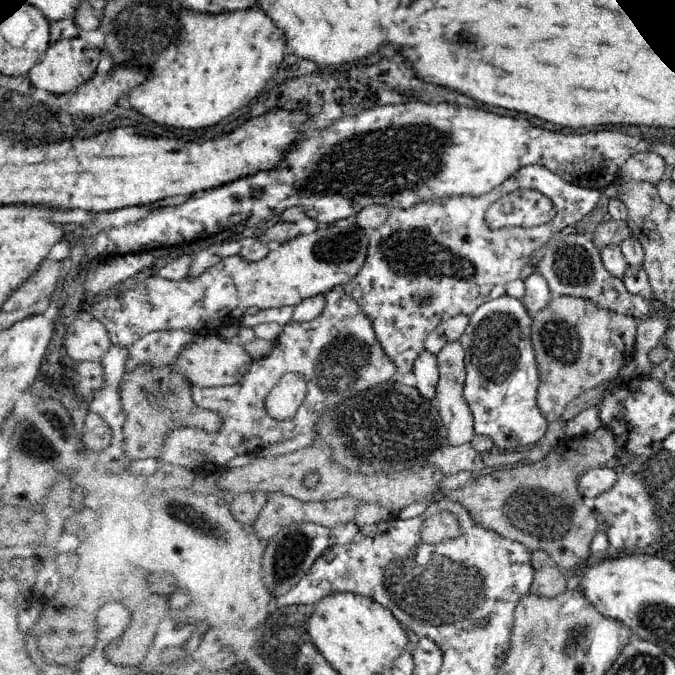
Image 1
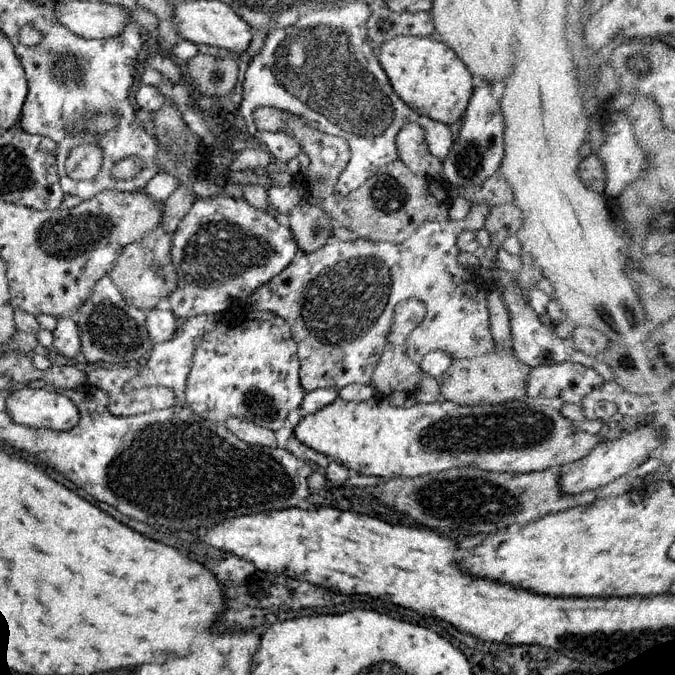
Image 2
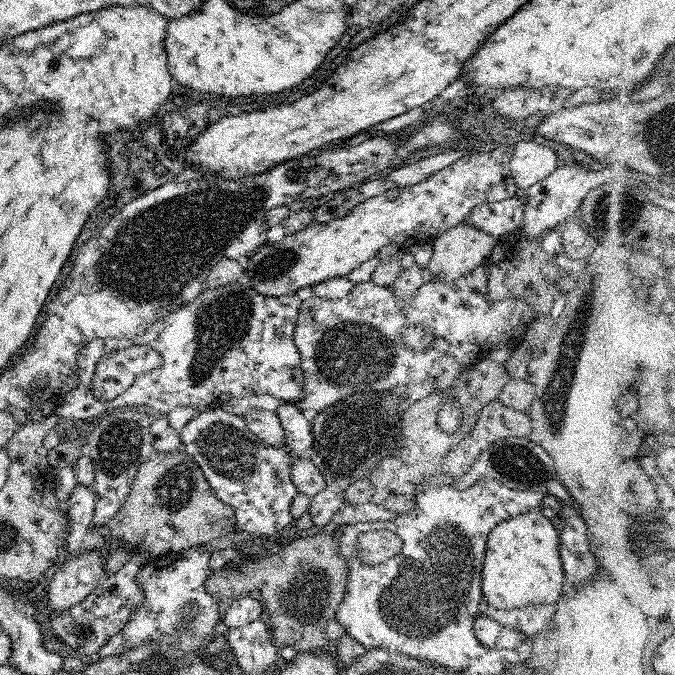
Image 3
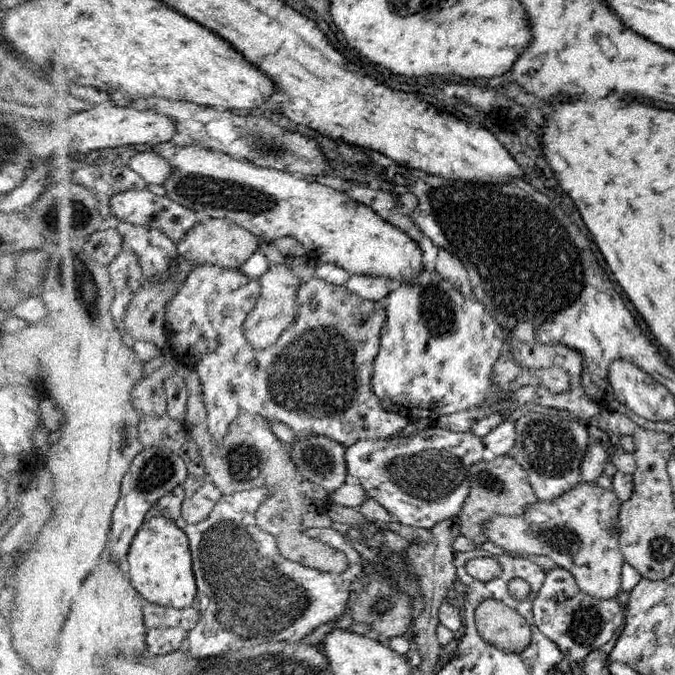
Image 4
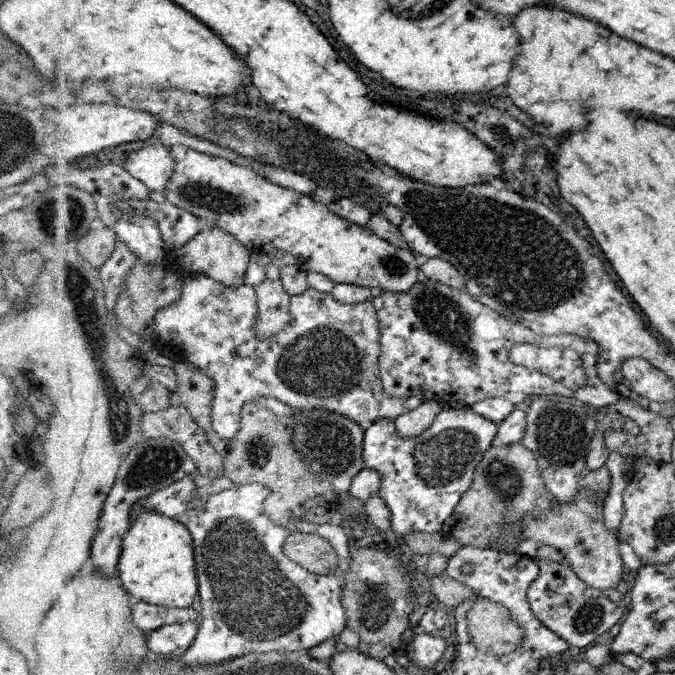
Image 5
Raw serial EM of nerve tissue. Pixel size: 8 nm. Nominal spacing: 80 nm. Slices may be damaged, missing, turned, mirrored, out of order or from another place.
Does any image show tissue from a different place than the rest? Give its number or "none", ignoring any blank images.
none

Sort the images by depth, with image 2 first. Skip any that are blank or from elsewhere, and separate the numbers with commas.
2, 4, 5, 3, 1

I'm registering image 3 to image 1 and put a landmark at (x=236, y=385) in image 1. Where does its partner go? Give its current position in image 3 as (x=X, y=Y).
(x=450, y=293)

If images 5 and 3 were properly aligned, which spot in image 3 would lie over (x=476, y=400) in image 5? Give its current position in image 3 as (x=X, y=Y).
(x=200, y=403)

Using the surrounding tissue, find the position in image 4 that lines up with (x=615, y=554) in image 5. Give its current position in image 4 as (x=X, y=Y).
(x=613, y=570)

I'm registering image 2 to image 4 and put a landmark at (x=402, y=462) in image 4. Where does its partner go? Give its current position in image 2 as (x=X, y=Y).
(x=240, y=261)

